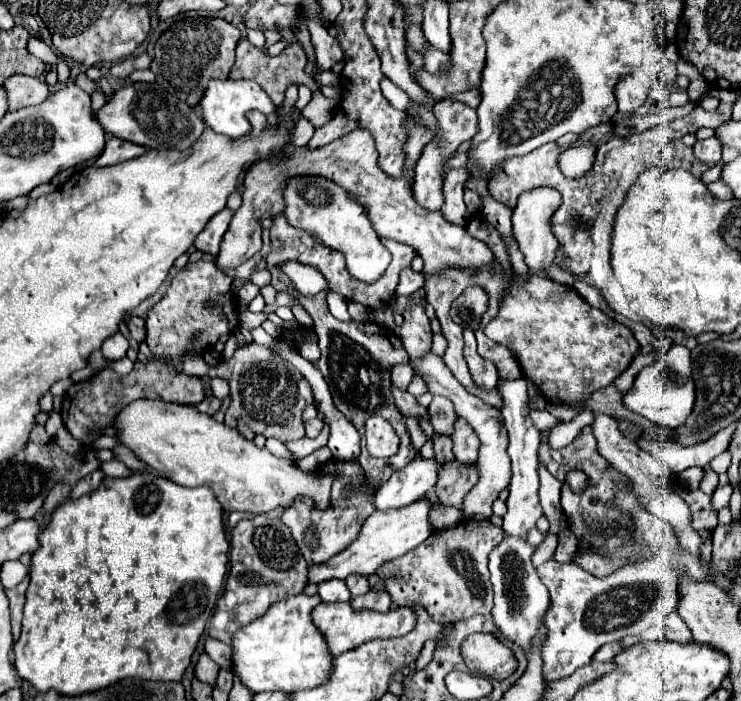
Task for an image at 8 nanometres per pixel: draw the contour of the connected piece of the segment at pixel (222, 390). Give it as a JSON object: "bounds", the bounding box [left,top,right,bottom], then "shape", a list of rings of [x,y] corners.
{"bounds":[210,377,230,399],"shape":[[[220,377],[210,379],[210,387],[212,387],[212,393],[214,393],[218,399],[224,399],[224,397],[228,395],[228,391],[230,391],[228,381],[224,381],[224,379],[220,379]]]}

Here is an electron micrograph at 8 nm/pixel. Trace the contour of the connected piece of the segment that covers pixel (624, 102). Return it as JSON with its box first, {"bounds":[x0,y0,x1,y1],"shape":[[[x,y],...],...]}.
{"bounds":[616,75,646,113],"shape":[[[626,75],[616,83],[616,101],[618,101],[618,111],[622,113],[634,113],[646,99],[646,89],[644,85],[634,77]]]}

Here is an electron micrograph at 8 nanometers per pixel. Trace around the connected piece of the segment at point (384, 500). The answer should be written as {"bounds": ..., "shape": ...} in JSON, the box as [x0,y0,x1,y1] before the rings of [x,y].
{"bounds":[374,457,438,509],"shape":[[[416,457],[408,467],[394,471],[392,477],[380,485],[374,495],[376,509],[390,509],[390,507],[404,507],[414,503],[426,493],[432,493],[438,481],[438,459],[422,459]]]}

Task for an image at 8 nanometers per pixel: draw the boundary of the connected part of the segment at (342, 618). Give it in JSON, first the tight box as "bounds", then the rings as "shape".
{"bounds":[312,603,416,655],"shape":[[[320,603],[314,609],[312,619],[314,619],[316,627],[324,633],[330,653],[332,655],[342,655],[344,651],[356,649],[362,643],[372,641],[372,639],[388,639],[388,637],[406,635],[416,625],[416,611],[412,611],[410,607],[398,607],[398,609],[390,609],[386,613],[354,611],[350,603]]]}

